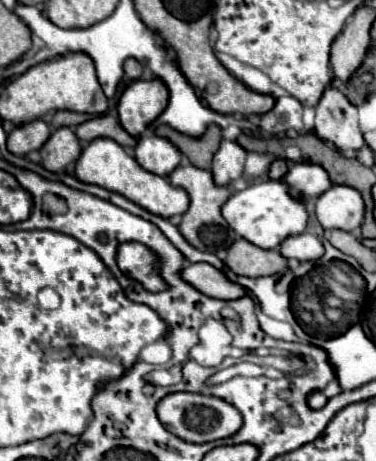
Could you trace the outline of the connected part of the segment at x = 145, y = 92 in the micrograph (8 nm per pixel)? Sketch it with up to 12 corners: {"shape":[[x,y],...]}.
{"shape":[[162,79],[132,81],[118,119],[132,137],[166,109]]}

